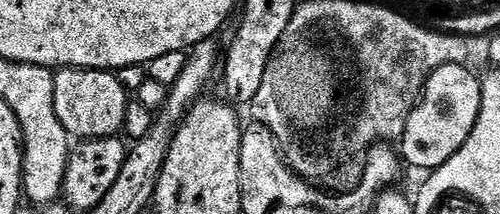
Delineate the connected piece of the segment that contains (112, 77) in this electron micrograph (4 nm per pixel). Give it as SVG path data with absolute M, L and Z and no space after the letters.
M61 68L54 73L55 116L74 139L111 138L122 133L131 98L116 73Z

